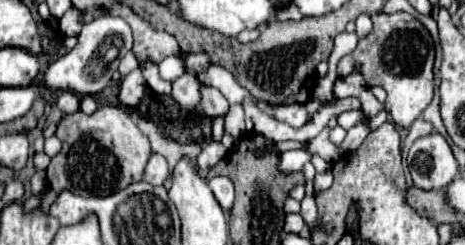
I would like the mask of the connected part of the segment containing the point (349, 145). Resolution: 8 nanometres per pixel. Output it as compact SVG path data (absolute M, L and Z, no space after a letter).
M365 123L351 127L351 129L347 131L347 137L345 137L345 141L341 143L341 149L343 149L345 153L349 153L349 151L355 151L355 149L357 149L357 147L359 147L359 145L365 141L367 133L369 133L369 129L367 129L367 125L365 125Z

